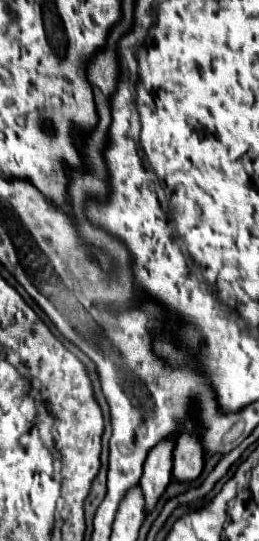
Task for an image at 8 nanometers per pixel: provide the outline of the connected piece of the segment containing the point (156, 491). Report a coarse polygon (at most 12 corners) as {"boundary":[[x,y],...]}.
{"boundary":[[169,436],[147,454],[143,488],[147,512],[171,480],[175,440]]}

